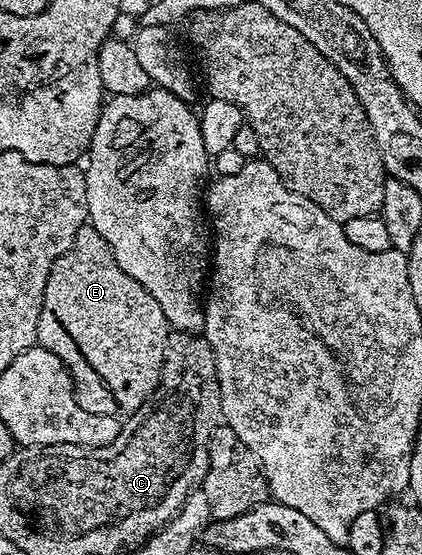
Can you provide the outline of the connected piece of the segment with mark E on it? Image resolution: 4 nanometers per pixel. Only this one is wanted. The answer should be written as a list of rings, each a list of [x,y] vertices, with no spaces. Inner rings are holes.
[[[84,223],[79,228],[73,239],[73,247],[69,247],[69,251],[65,251],[65,255],[61,255],[53,263],[49,279],[45,283],[43,300],[65,330],[69,331],[93,370],[101,375],[120,410],[130,415],[141,408],[159,386],[169,326],[165,319],[165,311],[161,311],[157,299],[153,299],[153,295],[149,295],[145,287],[141,287],[129,275],[125,275],[125,271],[121,271],[109,243],[101,239],[101,231],[97,231],[89,223]]]

